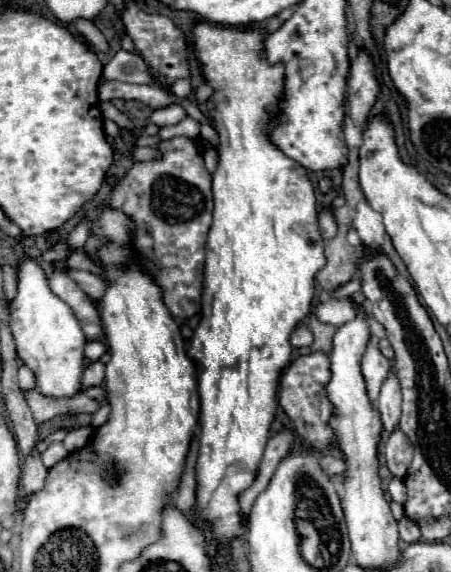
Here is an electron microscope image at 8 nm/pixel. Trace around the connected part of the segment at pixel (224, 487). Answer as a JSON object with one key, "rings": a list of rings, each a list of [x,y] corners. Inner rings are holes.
{"rings":[[[195,23],[193,27],[193,51],[197,61],[201,63],[201,71],[205,77],[205,83],[209,87],[213,87],[213,95],[207,101],[207,109],[213,121],[213,127],[219,135],[219,147],[217,147],[217,169],[213,173],[213,199],[215,199],[215,211],[213,211],[213,225],[207,237],[207,259],[205,259],[205,289],[203,289],[203,319],[199,323],[199,327],[195,329],[195,335],[191,339],[191,347],[187,351],[187,355],[191,357],[191,361],[197,367],[197,375],[199,375],[199,395],[201,395],[201,419],[199,419],[199,431],[201,431],[201,439],[199,439],[199,459],[197,459],[197,507],[199,511],[213,523],[215,533],[217,533],[217,541],[221,551],[227,555],[229,553],[229,541],[235,533],[241,531],[241,521],[243,515],[239,513],[239,503],[237,503],[237,493],[247,489],[255,475],[257,475],[257,467],[259,461],[263,457],[263,449],[267,443],[267,433],[269,433],[269,425],[275,417],[275,409],[277,409],[277,381],[281,371],[285,369],[285,365],[289,365],[291,361],[291,345],[289,345],[289,335],[295,329],[295,325],[311,311],[311,301],[313,301],[313,293],[315,293],[315,273],[323,267],[325,263],[325,253],[323,253],[323,239],[319,233],[319,225],[317,225],[317,199],[315,199],[315,191],[313,191],[313,183],[307,175],[305,167],[299,167],[299,163],[295,163],[293,159],[287,159],[287,155],[283,155],[283,151],[279,151],[279,147],[271,147],[271,139],[267,139],[267,123],[271,123],[271,111],[275,111],[275,103],[279,103],[279,99],[283,99],[283,63],[267,63],[267,59],[263,59],[263,39],[267,37],[267,31],[263,27],[255,27],[255,29],[239,29],[239,27],[225,27],[225,25],[215,25],[215,23]]]}

